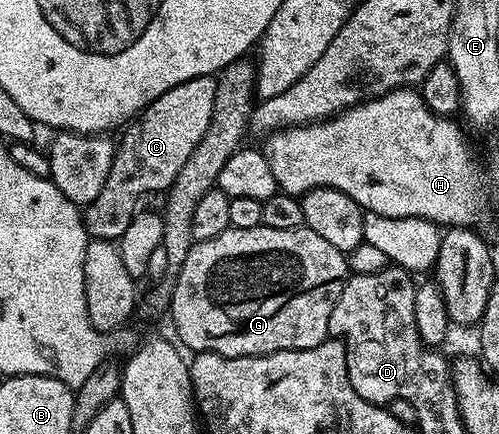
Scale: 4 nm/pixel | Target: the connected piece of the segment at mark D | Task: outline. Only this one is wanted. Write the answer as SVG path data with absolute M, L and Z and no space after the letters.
M389 264L383 270L378 272L370 272L369 274L352 274L348 281L344 284L344 291L338 300L338 304L334 308L334 312L330 316L329 335L340 341L344 345L347 358L347 374L350 376L351 387L358 392L358 396L362 396L368 402L376 405L387 406L395 399L404 399L412 402L415 410L419 410L420 406L428 406L428 410L436 410L436 418L457 418L460 415L460 405L456 400L456 389L453 386L451 363L449 359L445 359L439 349L427 347L421 340L420 333L417 328L417 321L414 315L414 296L416 295L417 283L412 282L413 275L405 269L401 269L395 264Z

